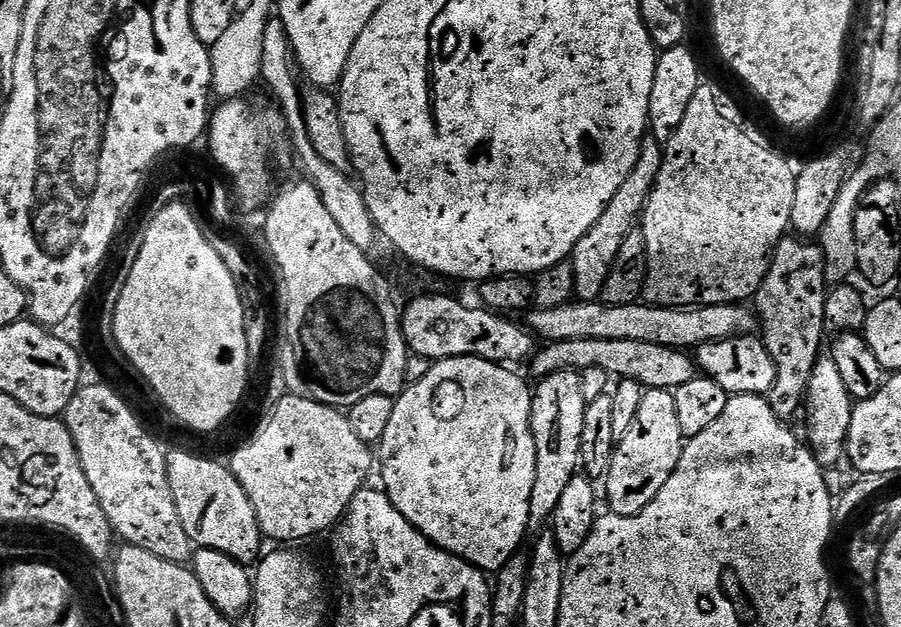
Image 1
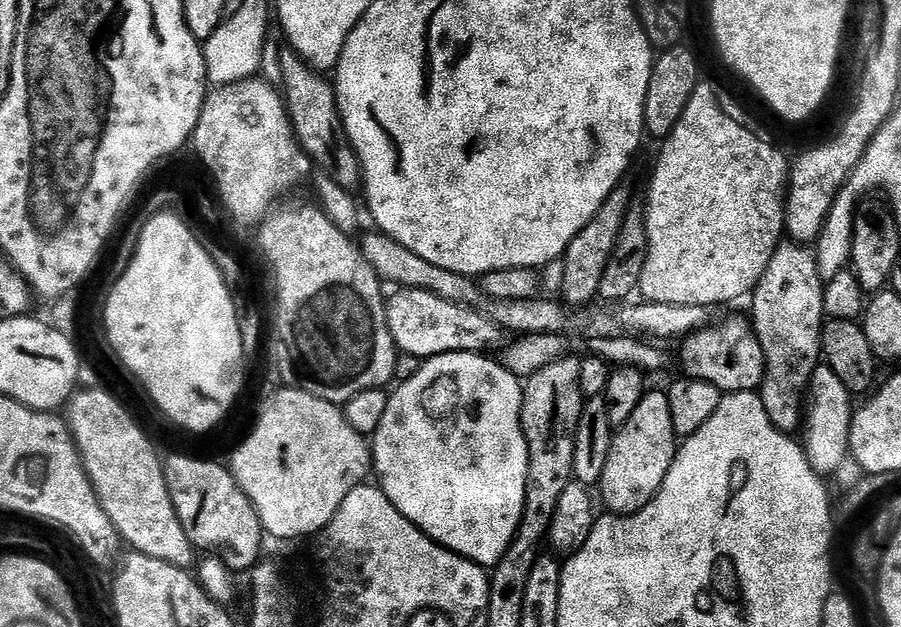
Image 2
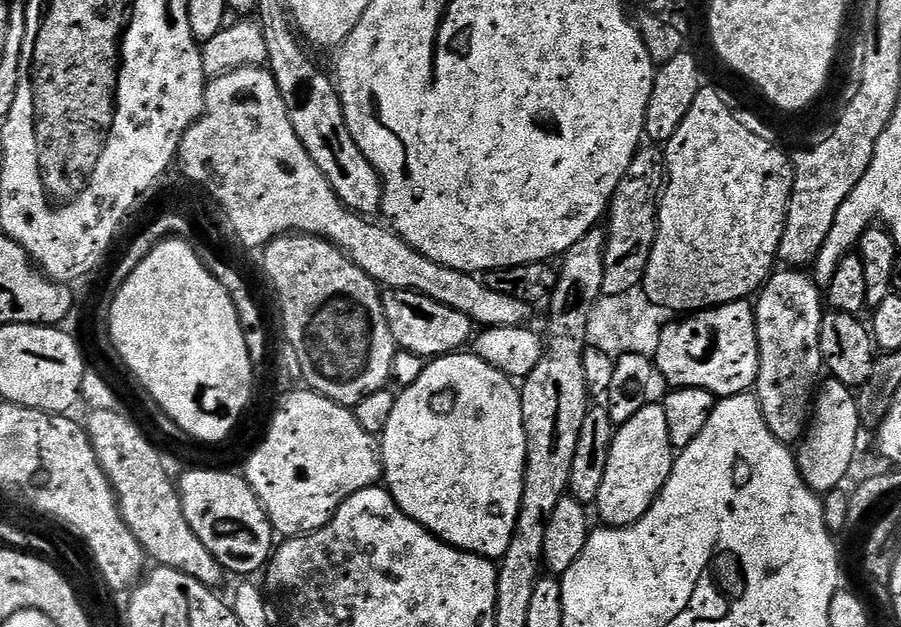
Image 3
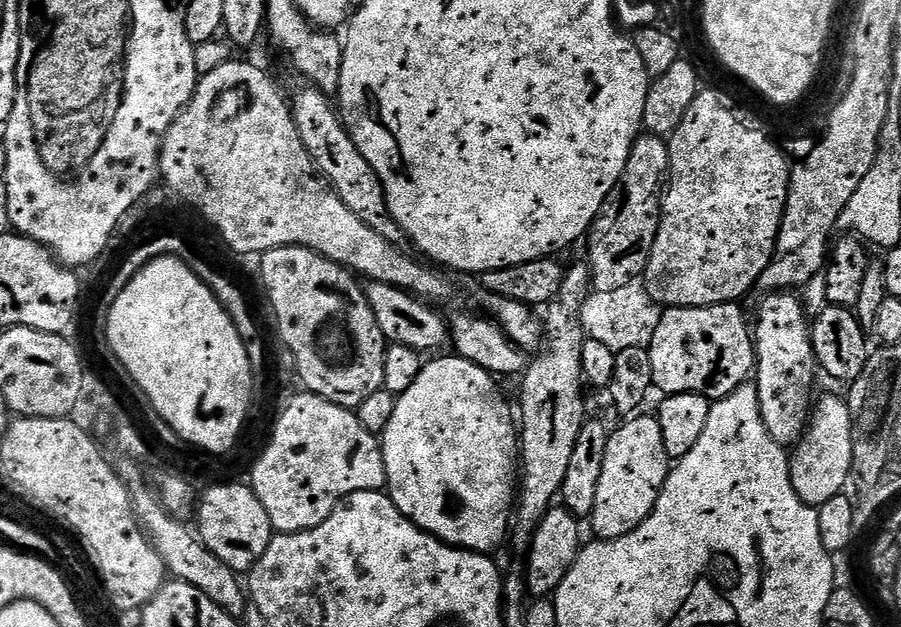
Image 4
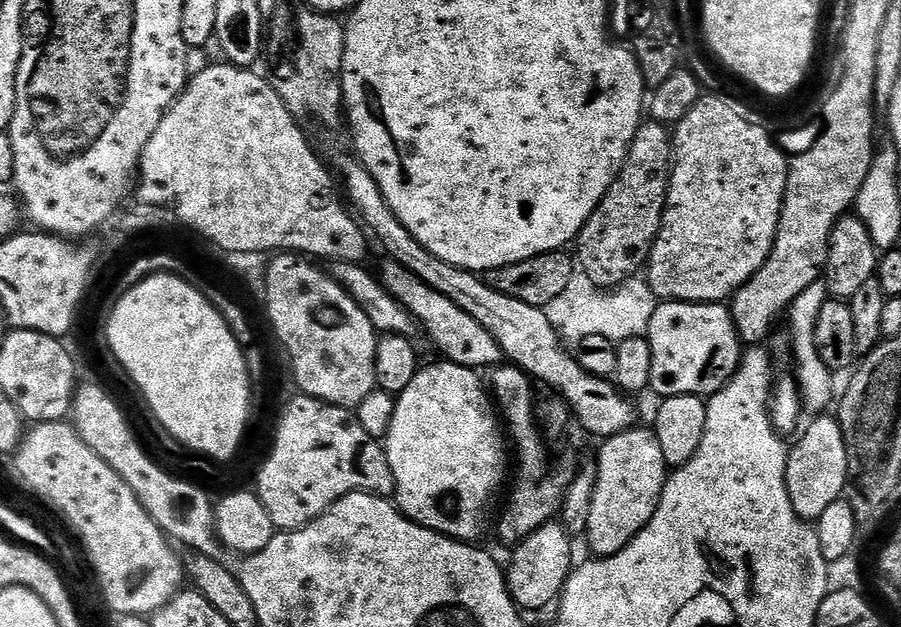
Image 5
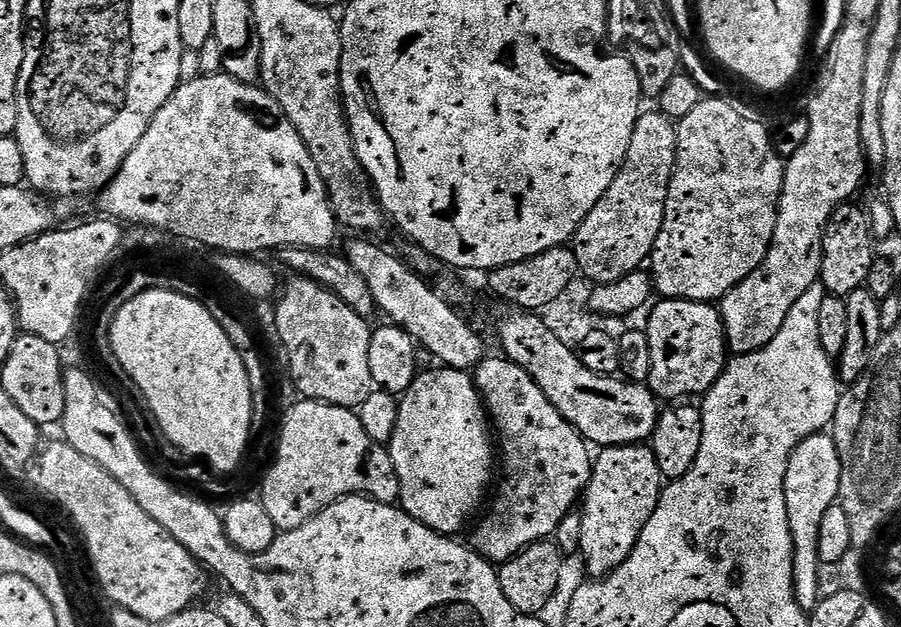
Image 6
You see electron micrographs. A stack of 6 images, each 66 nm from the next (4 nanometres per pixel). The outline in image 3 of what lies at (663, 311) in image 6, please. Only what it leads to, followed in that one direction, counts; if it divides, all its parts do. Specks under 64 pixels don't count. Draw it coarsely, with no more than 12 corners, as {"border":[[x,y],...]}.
{"border":[[748,300],[673,319],[654,368],[669,389],[751,393]]}

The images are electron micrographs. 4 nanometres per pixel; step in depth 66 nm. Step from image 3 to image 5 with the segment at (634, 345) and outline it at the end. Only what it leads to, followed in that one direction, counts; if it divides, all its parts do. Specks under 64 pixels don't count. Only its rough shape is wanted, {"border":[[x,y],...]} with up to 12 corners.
{"border":[[581,273],[543,310],[567,343],[647,337],[643,275],[606,291]]}

